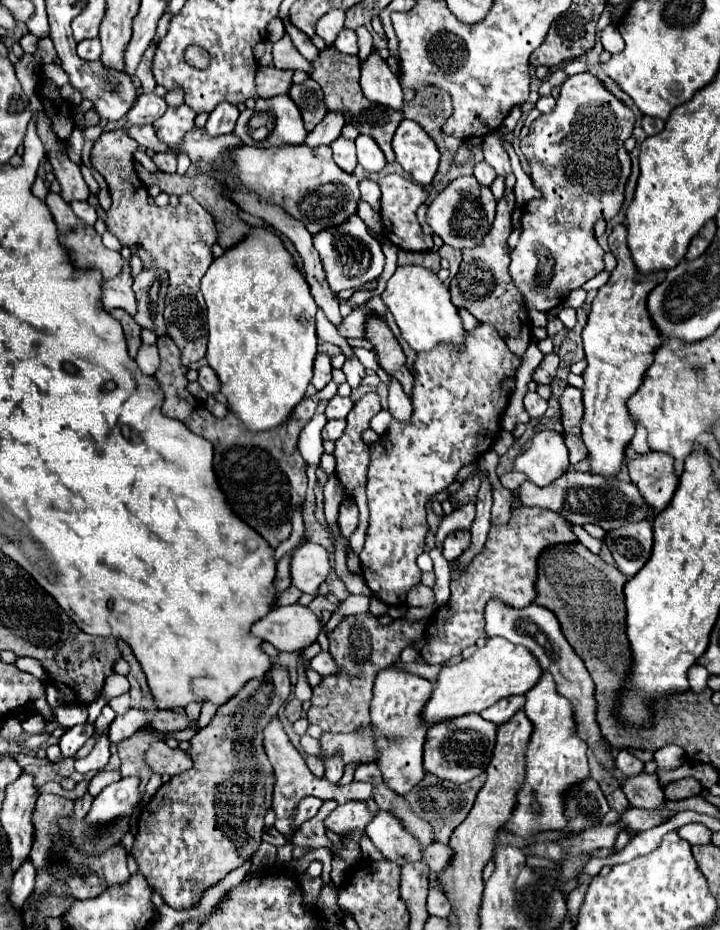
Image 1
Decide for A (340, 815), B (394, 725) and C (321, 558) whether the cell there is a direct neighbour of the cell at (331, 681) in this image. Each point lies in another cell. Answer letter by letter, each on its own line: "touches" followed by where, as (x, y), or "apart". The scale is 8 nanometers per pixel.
A: apart
B: touches (372, 688)
C: apart

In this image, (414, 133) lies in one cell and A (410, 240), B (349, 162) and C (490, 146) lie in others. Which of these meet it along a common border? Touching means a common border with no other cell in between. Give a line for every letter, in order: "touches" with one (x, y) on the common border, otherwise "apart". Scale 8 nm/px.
A: touches (414, 181)
B: apart
C: apart

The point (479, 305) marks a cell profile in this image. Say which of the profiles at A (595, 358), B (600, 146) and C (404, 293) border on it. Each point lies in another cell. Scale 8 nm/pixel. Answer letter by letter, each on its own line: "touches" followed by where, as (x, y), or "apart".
A: apart
B: touches (515, 284)
C: touches (451, 299)

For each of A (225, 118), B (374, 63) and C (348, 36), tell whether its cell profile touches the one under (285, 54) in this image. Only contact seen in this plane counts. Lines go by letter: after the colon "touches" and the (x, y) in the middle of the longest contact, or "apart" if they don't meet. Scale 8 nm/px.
A: apart
B: apart
C: apart

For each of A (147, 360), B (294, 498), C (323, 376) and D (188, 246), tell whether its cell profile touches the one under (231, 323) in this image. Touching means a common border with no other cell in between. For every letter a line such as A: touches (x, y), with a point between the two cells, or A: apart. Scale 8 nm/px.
A: apart
B: touches (264, 430)
C: touches (312, 375)
D: touches (205, 305)

